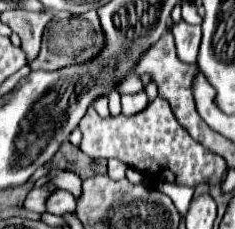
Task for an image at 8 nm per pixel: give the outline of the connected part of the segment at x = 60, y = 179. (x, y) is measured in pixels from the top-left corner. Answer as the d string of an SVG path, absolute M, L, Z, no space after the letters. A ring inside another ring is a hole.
M53 168L50 172L50 176L52 178L52 182L58 188L69 191L75 198L80 196L82 180L77 174Z

